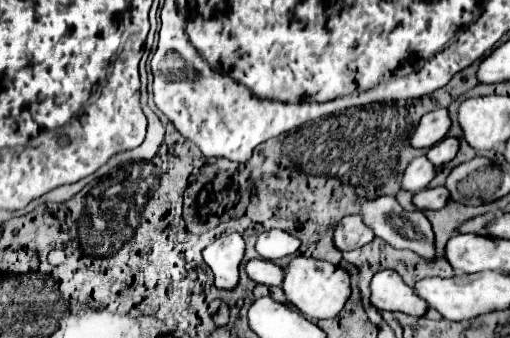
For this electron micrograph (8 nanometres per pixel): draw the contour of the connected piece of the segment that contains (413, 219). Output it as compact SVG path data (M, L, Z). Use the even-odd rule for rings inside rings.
M380 196L380 198L356 198L358 214L364 218L364 224L374 230L374 234L386 240L394 248L408 248L424 258L434 258L434 234L428 218L420 212L406 212L396 202L394 196Z

